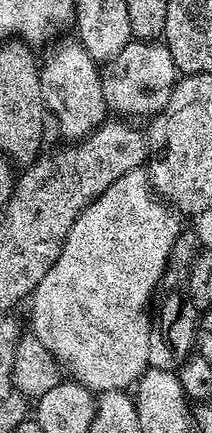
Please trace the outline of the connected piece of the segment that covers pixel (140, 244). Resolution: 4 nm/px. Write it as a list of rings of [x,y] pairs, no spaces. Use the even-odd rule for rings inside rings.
[[[143,168],[130,171],[126,175],[122,175],[122,179],[110,183],[110,187],[106,187],[106,191],[102,191],[102,195],[98,195],[98,199],[90,202],[82,211],[82,215],[78,215],[74,227],[70,227],[70,235],[66,239],[54,267],[50,267],[50,271],[46,271],[46,275],[42,275],[38,287],[30,294],[30,302],[32,301],[31,332],[42,343],[42,347],[46,347],[46,351],[50,351],[50,355],[56,357],[57,366],[62,367],[63,372],[71,380],[91,389],[93,394],[99,395],[115,389],[127,390],[129,387],[135,386],[141,375],[150,368],[151,361],[148,360],[152,357],[152,329],[148,326],[148,304],[152,301],[152,292],[156,288],[158,290],[161,288],[164,270],[168,268],[172,248],[182,232],[180,221],[182,221],[181,214],[157,197],[147,172]]]

